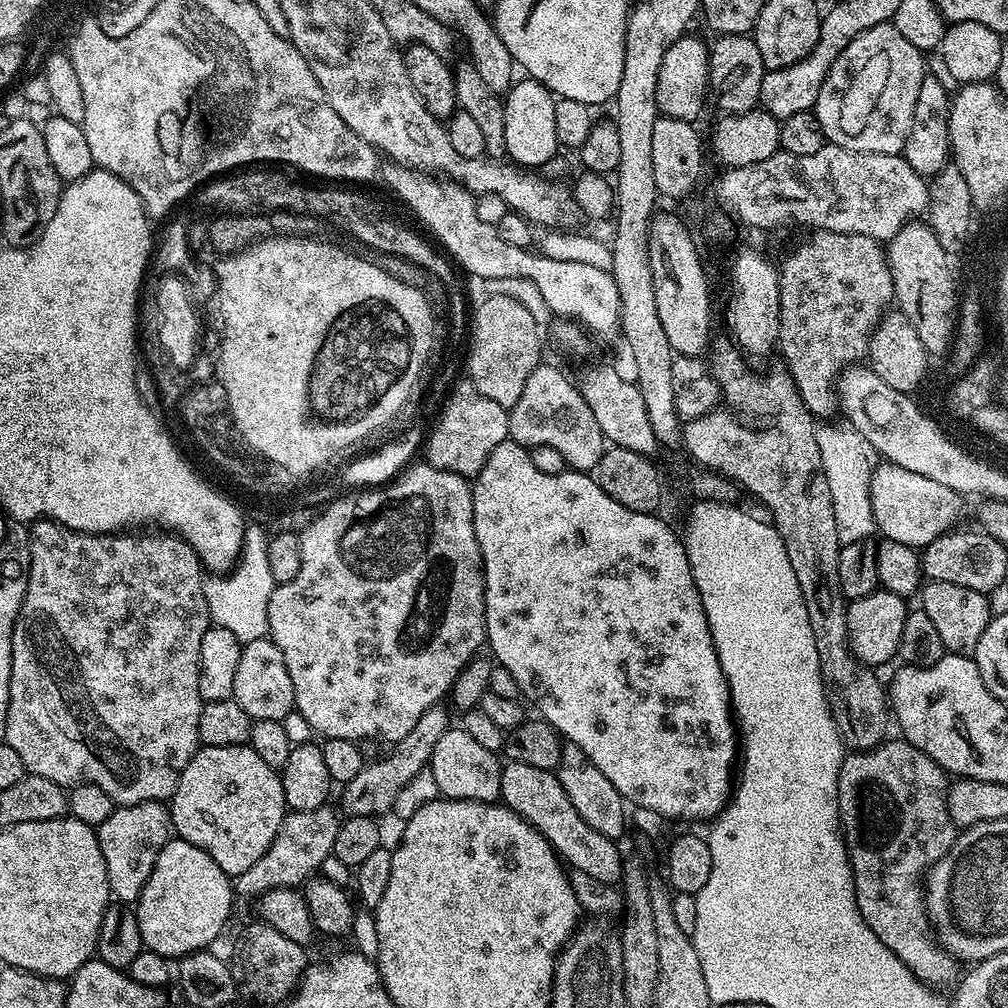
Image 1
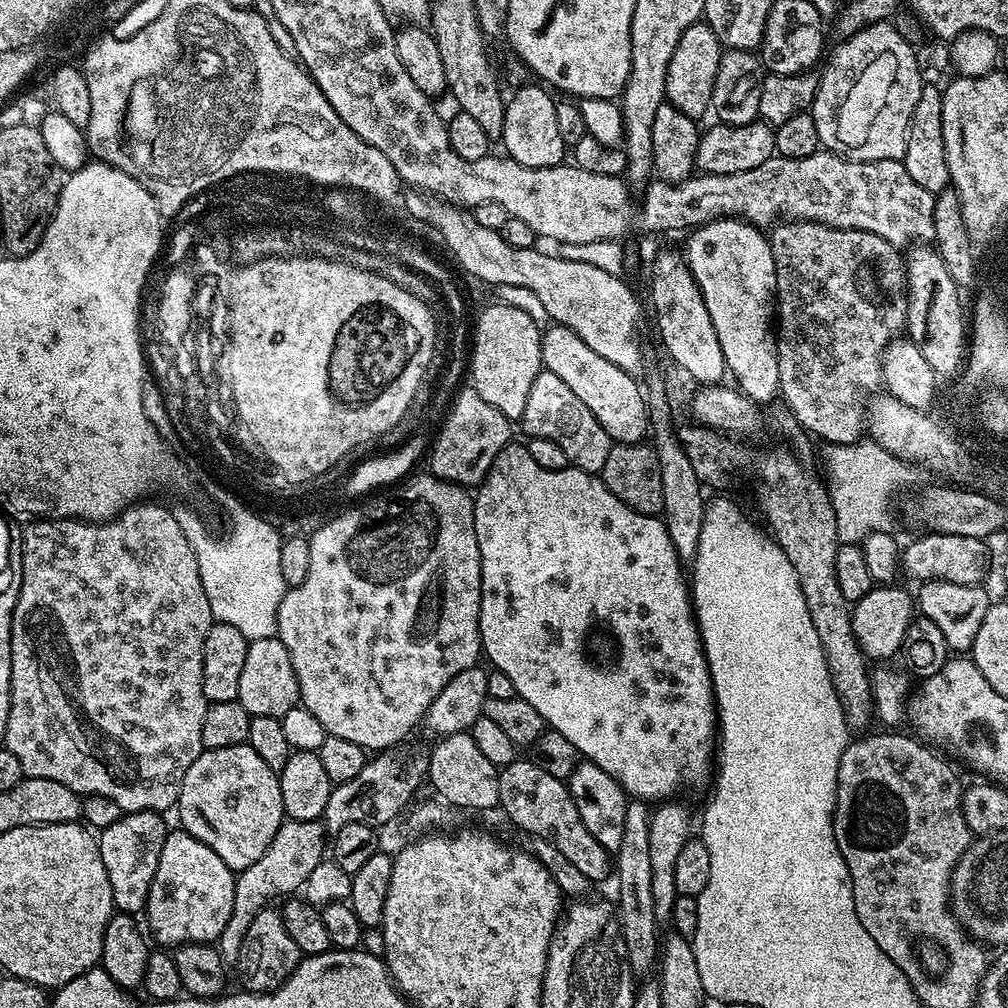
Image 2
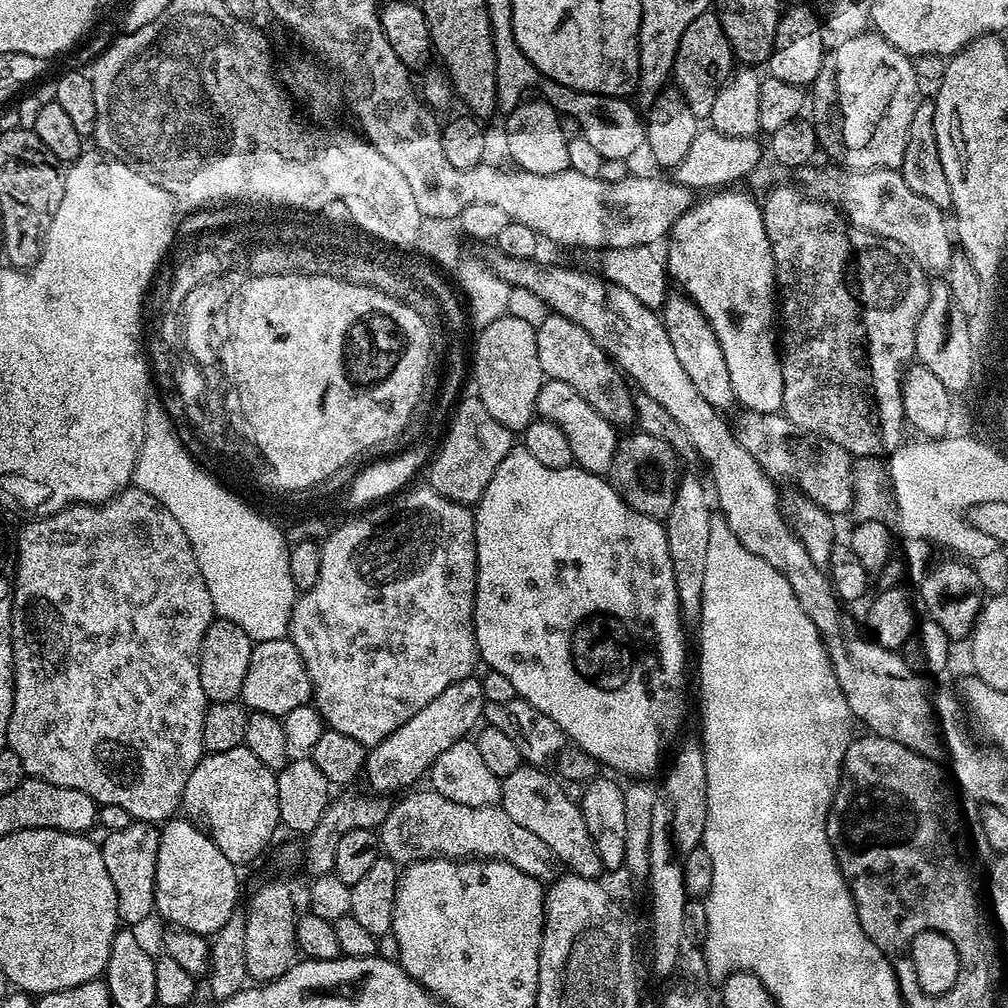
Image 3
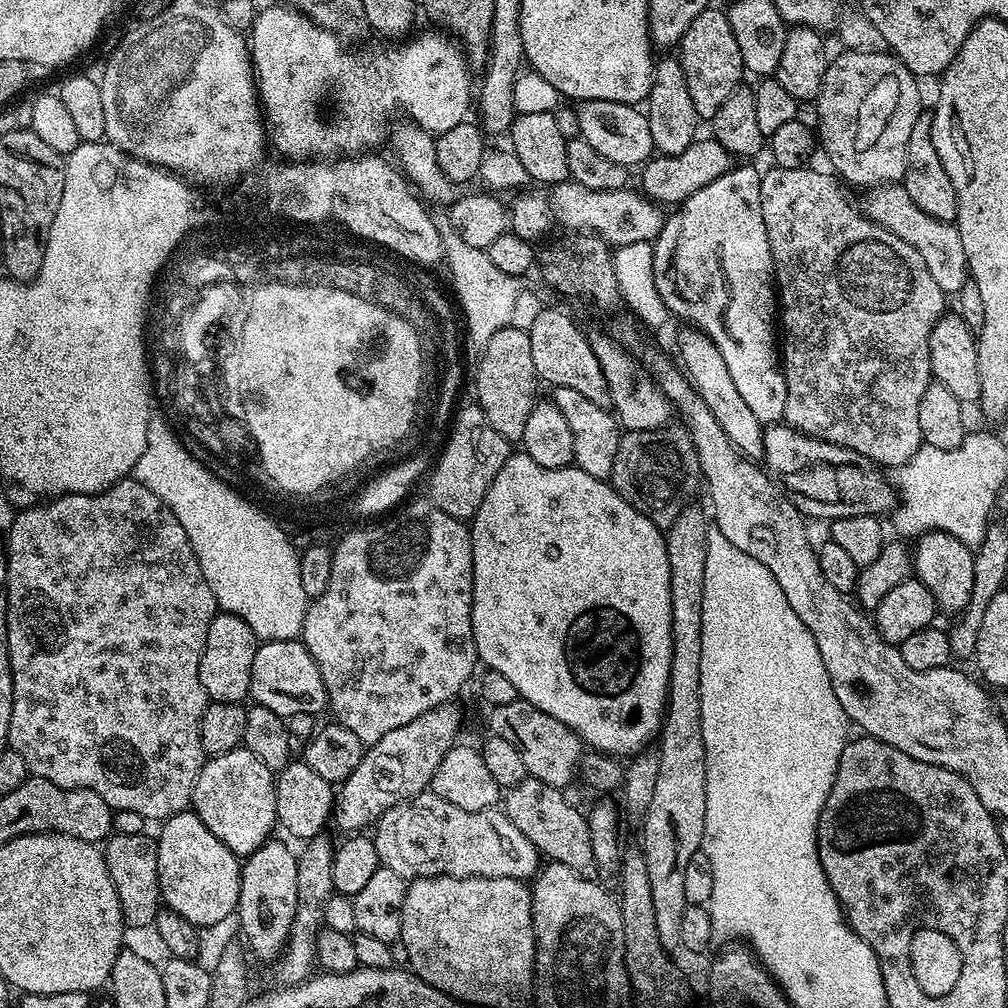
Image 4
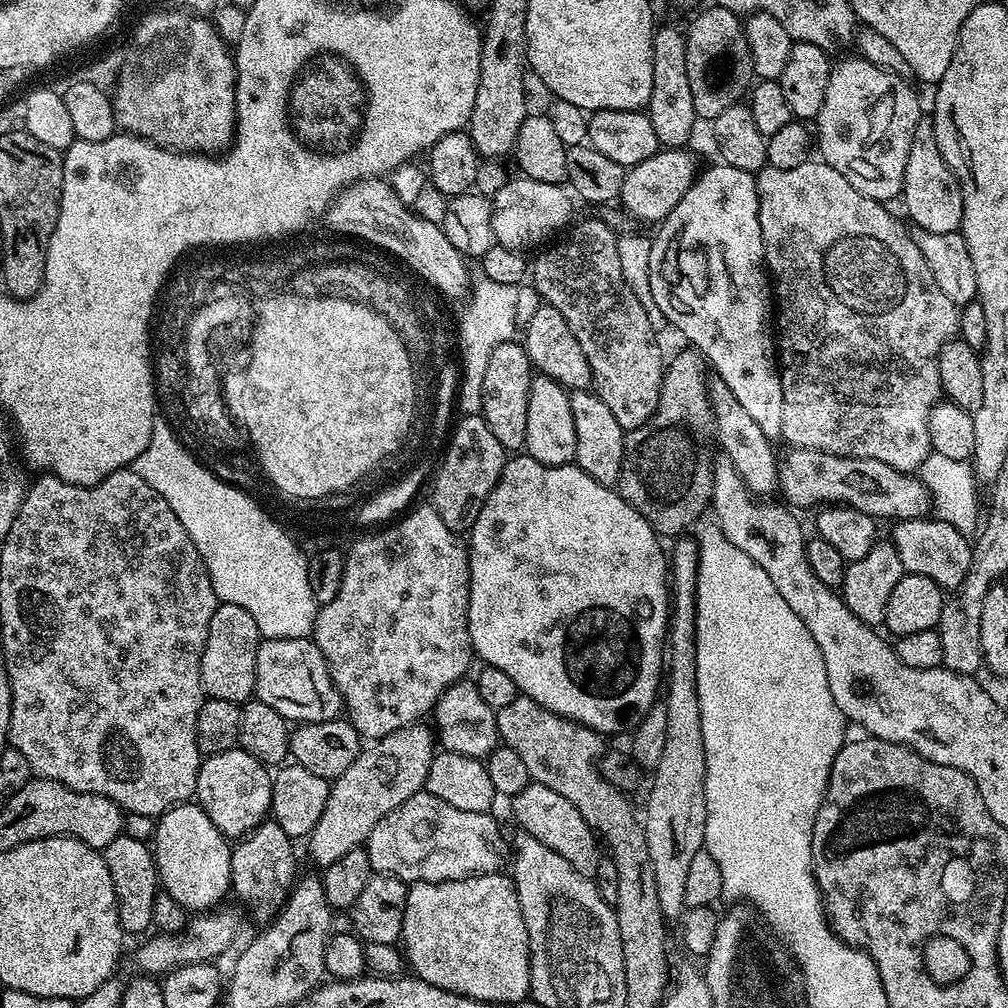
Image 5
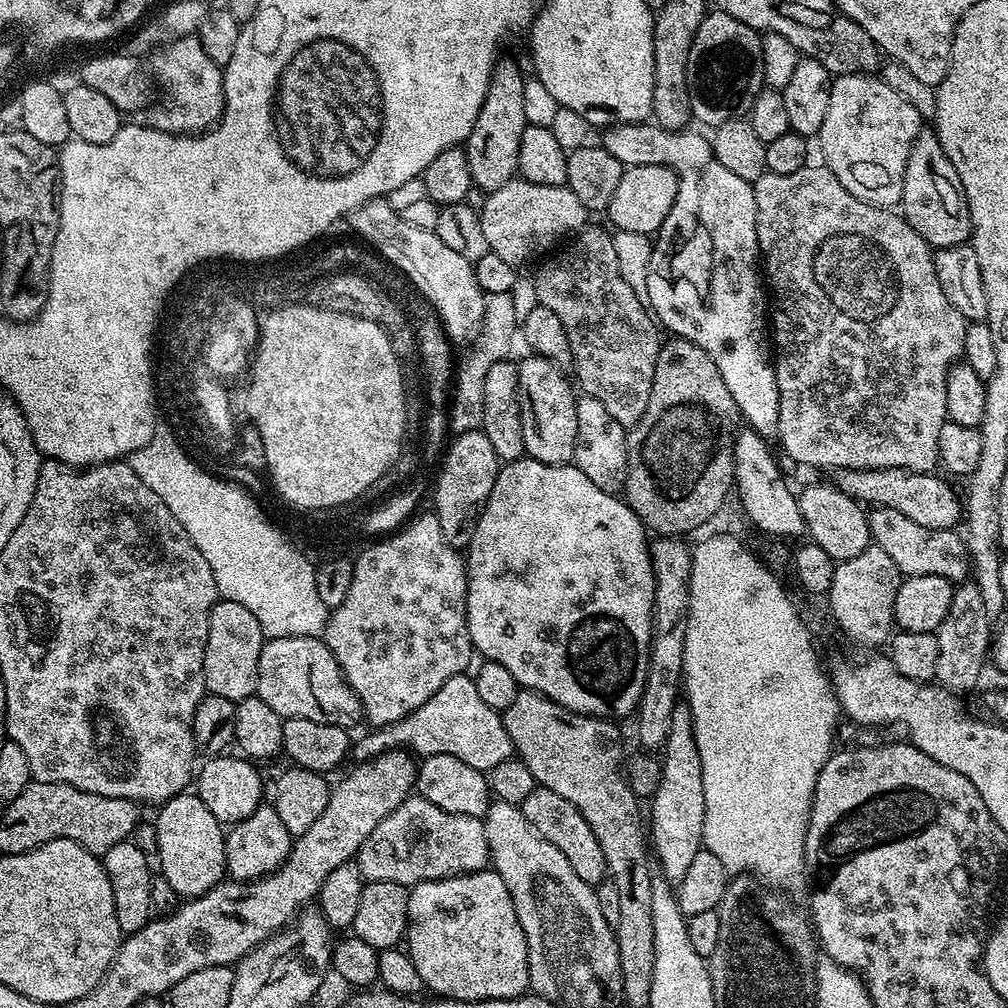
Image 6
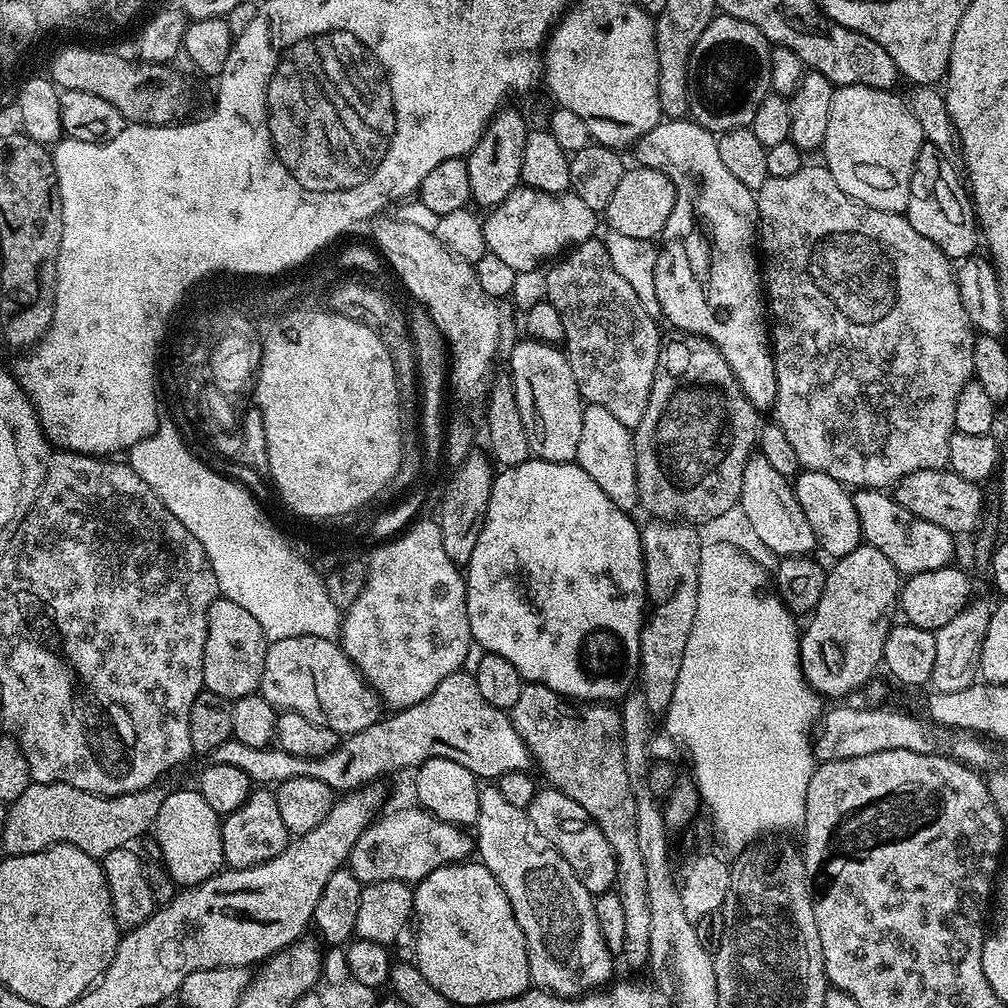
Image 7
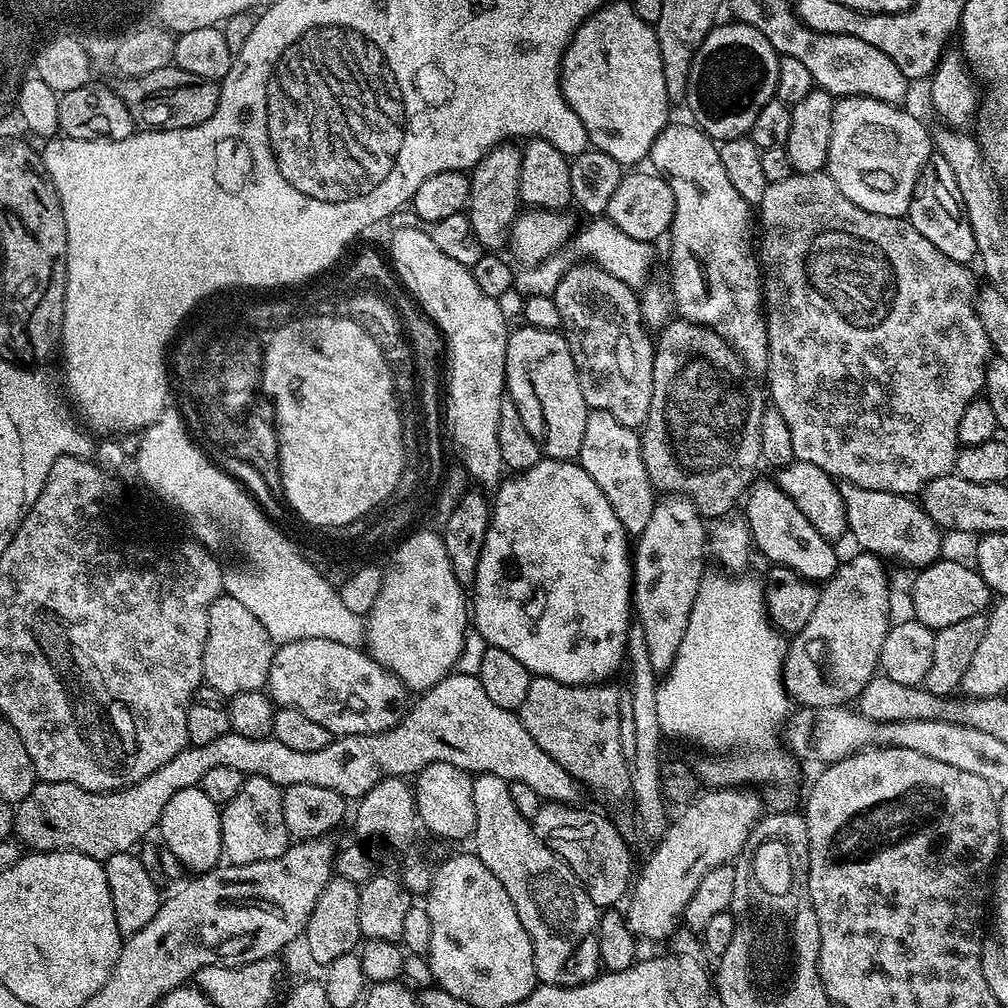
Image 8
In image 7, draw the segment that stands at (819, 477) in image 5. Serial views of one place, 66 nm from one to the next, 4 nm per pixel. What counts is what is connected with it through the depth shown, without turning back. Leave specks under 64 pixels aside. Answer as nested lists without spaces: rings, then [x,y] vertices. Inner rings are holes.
[[[942,467],[906,474],[896,481],[894,495],[902,507],[910,510],[910,514],[926,518],[926,522],[934,522],[934,526],[942,526],[942,530],[953,534],[972,534],[977,531],[976,523],[984,512],[984,496],[980,493],[980,488],[979,483],[962,478],[947,467]]]

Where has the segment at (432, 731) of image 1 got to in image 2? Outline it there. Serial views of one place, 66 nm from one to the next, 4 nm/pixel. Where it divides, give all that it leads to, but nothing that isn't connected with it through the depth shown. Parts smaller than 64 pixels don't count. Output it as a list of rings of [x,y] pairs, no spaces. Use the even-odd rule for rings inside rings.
[[[383,749],[375,753],[364,764],[361,773],[349,782],[335,785],[326,804],[322,817],[325,831],[336,835],[343,826],[350,822],[362,822],[373,826],[381,826],[394,819],[411,800],[418,786],[423,785],[428,773],[427,755],[421,754],[414,759],[412,753],[399,754],[399,749]]]

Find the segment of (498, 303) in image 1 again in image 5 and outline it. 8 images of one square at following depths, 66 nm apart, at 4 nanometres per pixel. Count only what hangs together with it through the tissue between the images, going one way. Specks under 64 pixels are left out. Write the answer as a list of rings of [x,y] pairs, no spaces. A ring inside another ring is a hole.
[[[515,339],[497,346],[490,354],[482,383],[481,413],[494,438],[502,442],[505,453],[519,453],[526,442],[526,406],[530,402],[530,382],[533,375],[534,369],[523,343]]]

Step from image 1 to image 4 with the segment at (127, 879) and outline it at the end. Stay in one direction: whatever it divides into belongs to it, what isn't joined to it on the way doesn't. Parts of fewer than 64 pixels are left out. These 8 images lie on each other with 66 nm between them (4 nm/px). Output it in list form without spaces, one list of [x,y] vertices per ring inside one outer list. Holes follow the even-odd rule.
[[[113,834],[103,845],[106,870],[110,870],[110,882],[114,882],[114,890],[118,894],[118,906],[122,910],[122,918],[129,929],[151,929],[156,923],[156,915],[162,909],[160,883],[158,882],[158,850],[156,841],[150,835]]]

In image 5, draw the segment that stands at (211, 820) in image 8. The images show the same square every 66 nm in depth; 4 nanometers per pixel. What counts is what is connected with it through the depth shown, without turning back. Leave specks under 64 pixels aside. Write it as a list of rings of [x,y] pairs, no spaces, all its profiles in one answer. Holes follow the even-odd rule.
[[[189,802],[174,806],[155,821],[154,855],[158,884],[192,914],[203,914],[215,909],[232,886],[230,858],[233,845],[210,822],[206,810]]]

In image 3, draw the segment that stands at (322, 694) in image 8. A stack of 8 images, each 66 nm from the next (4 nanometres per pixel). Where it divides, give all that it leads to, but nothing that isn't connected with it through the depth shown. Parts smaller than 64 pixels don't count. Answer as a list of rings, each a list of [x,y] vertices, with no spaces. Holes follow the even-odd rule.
[[[262,640],[253,647],[250,667],[246,670],[246,682],[242,682],[240,695],[245,708],[283,718],[290,710],[312,699],[310,674],[302,662],[302,654],[298,654],[291,640]]]

